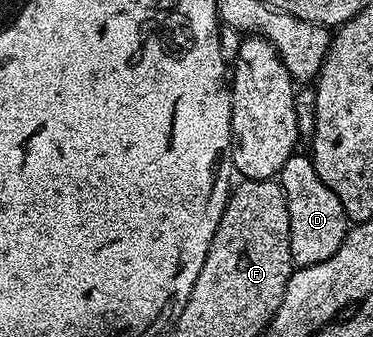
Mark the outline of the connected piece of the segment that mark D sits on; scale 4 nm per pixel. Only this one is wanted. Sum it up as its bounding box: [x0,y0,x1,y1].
[279,153,351,267]

